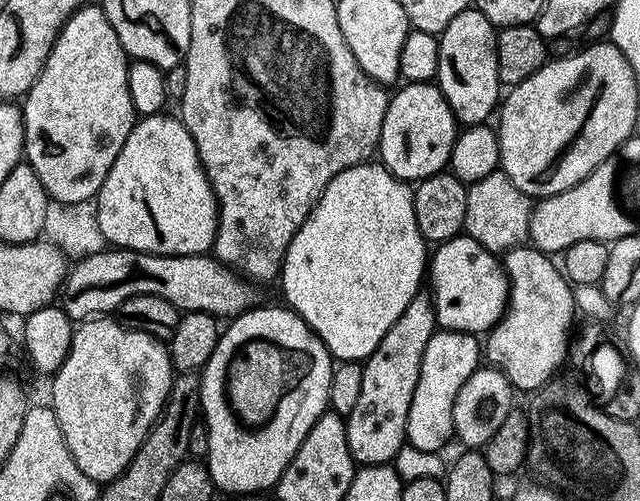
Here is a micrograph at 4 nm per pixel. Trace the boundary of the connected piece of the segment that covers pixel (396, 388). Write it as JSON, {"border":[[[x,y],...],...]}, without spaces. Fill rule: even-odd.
{"border":[[[418,293],[410,305],[402,309],[402,317],[390,325],[386,337],[382,337],[374,353],[363,360],[362,390],[354,409],[346,416],[346,437],[357,464],[391,464],[396,454],[406,446],[410,401],[418,385],[422,353],[426,353],[426,345],[437,330],[431,294]]]}

